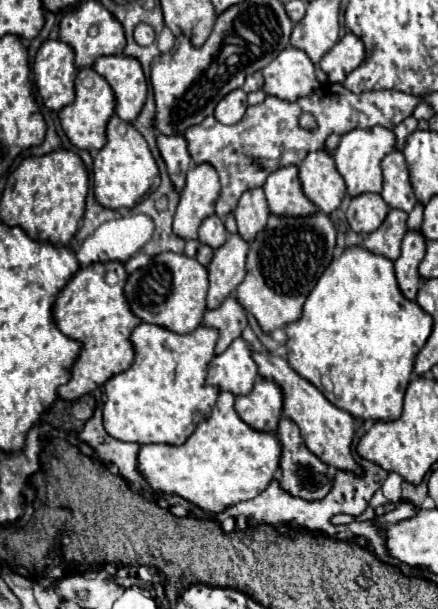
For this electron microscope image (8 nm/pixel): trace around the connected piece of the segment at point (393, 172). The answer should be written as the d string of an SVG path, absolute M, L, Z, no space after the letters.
M400 150L390 152L382 160L382 172L384 172L384 190L382 190L384 202L390 208L410 212L416 206L416 196L410 186L404 154Z

